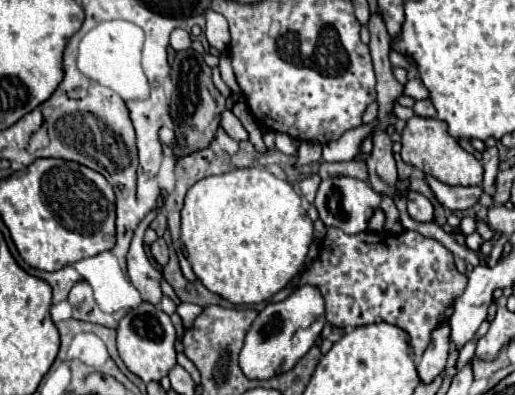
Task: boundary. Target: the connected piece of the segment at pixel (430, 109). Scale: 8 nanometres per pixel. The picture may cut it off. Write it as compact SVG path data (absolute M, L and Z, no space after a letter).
M428 99L416 101L416 105L414 105L412 109L414 109L414 113L416 113L418 117L428 117L428 119L434 119L434 117L436 117L436 109L434 109L434 105L432 105Z

